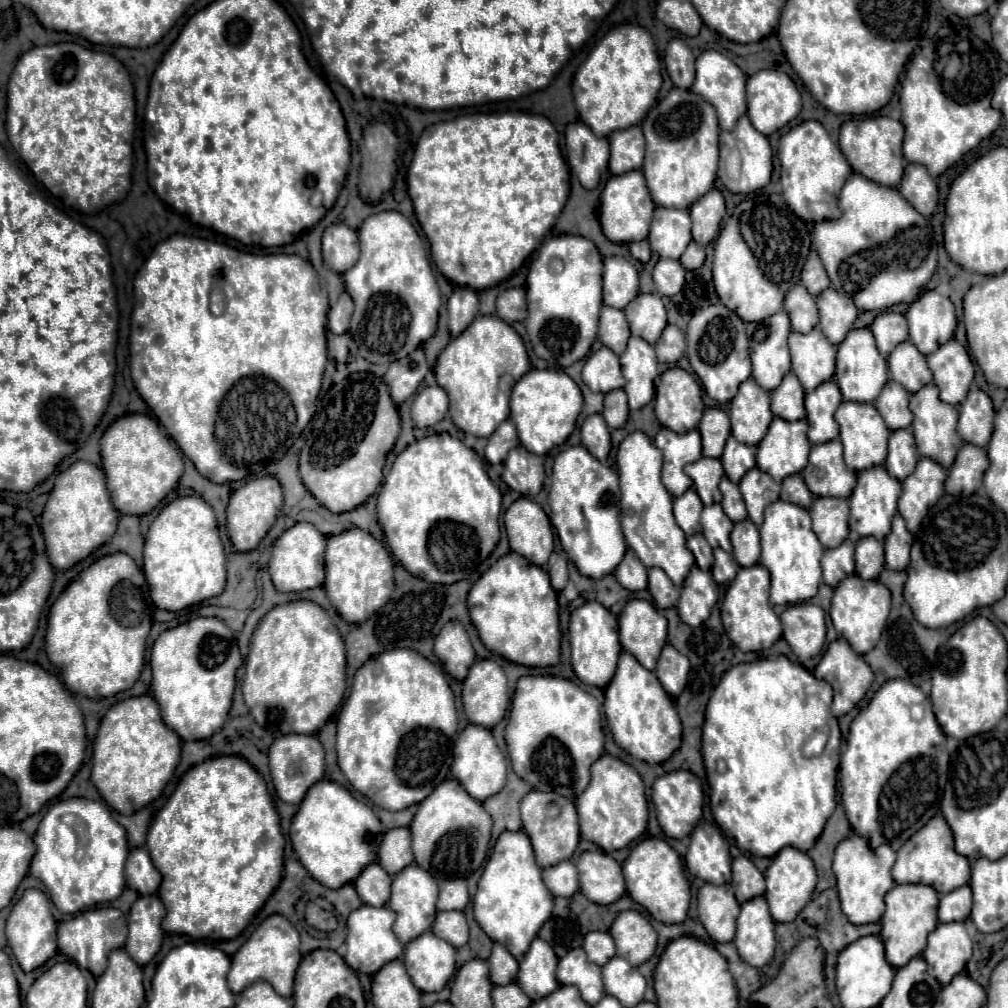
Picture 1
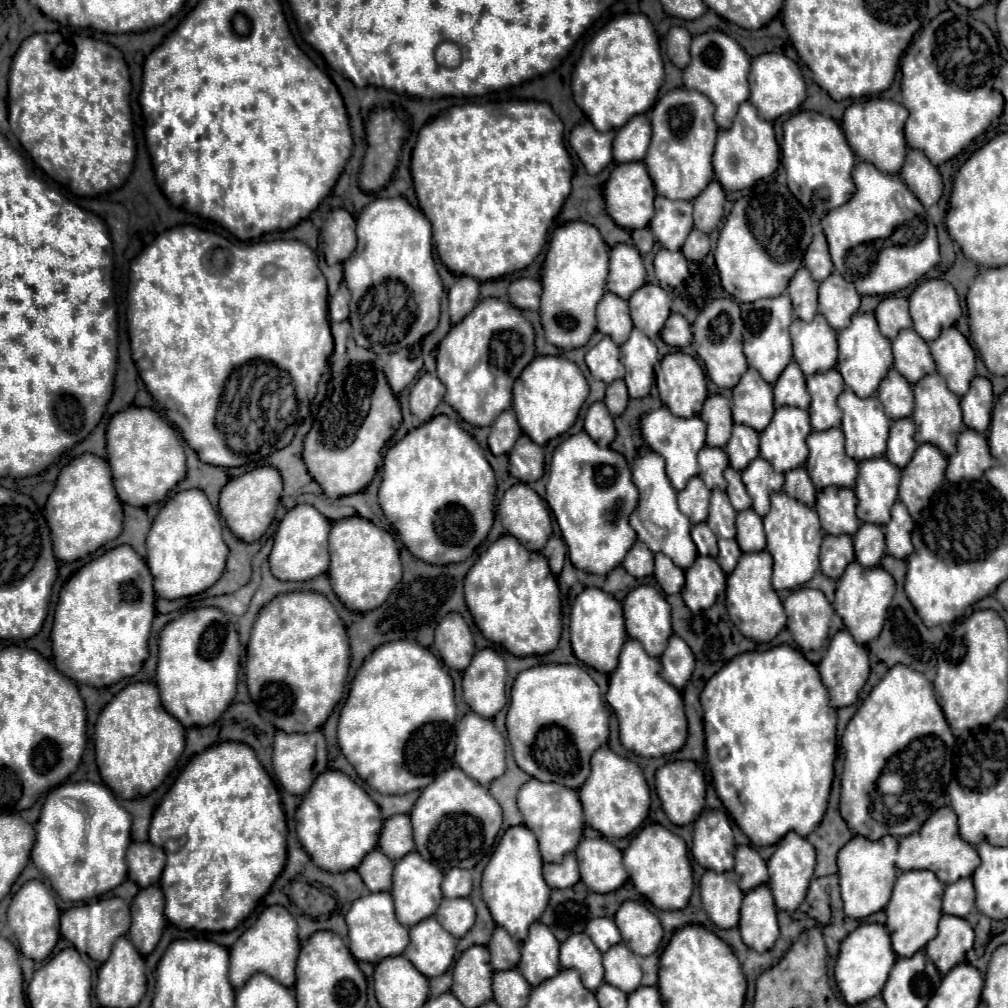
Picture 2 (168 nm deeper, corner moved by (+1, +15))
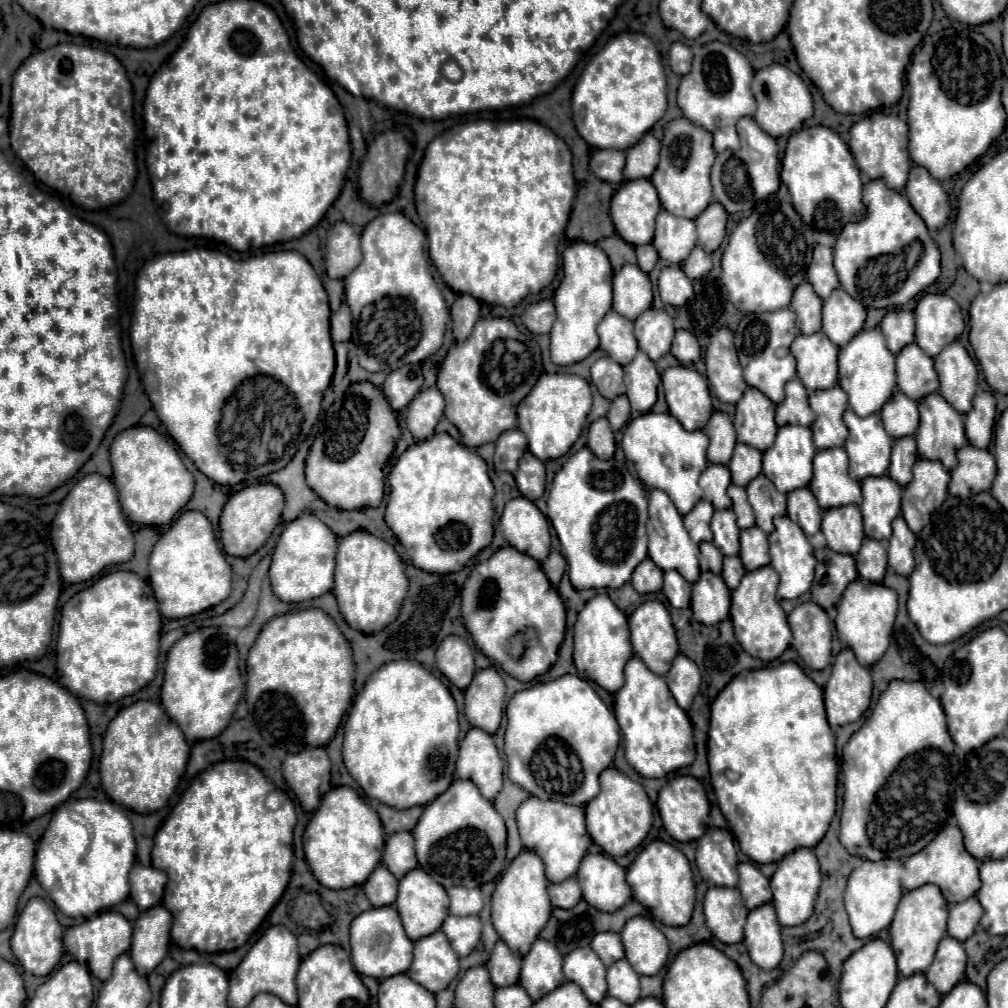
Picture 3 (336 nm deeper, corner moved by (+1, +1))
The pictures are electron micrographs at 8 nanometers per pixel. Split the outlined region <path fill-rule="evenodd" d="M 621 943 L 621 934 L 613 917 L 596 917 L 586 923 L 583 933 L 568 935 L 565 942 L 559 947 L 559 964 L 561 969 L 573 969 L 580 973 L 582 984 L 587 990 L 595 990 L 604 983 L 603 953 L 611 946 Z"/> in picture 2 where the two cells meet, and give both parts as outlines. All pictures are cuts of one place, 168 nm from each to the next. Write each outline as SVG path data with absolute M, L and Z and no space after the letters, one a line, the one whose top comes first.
M596 917L586 923L584 933L601 953L606 953L611 946L621 943L621 934L613 917Z
M584 932L568 935L567 940L561 942L559 964L561 969L577 970L582 984L593 993L605 982L603 953Z

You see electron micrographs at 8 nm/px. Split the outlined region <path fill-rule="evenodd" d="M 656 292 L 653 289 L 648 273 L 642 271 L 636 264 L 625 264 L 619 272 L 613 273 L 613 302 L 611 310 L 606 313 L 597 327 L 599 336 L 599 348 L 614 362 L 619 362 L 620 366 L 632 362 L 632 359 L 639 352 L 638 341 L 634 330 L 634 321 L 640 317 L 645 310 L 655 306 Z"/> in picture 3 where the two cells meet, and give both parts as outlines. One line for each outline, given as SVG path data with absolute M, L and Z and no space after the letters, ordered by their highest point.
M625 264L619 272L613 273L612 310L635 321L645 310L655 306L656 292L648 273L636 264Z
M612 309L606 313L597 327L599 348L622 367L630 364L639 352L633 330L634 321L620 316Z

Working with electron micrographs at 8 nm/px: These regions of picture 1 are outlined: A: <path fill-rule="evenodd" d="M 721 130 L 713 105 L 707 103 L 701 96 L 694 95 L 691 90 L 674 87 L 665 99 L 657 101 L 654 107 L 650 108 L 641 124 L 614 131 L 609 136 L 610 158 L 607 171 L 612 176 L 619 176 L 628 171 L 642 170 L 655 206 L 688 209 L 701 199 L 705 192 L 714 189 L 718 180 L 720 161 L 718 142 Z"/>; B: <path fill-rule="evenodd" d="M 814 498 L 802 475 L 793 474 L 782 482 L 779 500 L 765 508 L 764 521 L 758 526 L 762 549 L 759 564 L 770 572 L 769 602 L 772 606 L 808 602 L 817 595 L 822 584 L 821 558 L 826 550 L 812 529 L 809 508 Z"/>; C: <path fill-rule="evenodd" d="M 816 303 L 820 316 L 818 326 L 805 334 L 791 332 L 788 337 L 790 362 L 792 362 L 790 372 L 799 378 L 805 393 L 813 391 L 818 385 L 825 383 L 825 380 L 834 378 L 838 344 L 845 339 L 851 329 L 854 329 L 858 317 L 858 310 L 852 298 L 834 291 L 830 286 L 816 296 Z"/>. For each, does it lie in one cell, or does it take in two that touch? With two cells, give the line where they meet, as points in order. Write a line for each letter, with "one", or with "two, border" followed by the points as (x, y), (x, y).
A: two, border (640, 124), (645, 142), (642, 169)
B: two, border (780, 498), (803, 506), (808, 510)
C: two, border (817, 327), (828, 340), (837, 346)

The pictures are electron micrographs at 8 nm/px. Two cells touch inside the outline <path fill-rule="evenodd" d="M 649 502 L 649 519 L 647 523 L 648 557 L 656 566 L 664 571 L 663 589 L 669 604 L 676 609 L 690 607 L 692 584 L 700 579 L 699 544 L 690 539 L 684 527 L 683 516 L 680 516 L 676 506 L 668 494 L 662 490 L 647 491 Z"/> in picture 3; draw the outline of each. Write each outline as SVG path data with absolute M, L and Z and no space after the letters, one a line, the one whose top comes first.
M662 490L647 491L649 502L649 519L647 523L648 557L663 571L677 570L688 583L695 583L700 579L701 565L699 565L699 544L690 539L684 527L683 516L680 516L676 506L668 494Z
M677 570L664 571L661 591L672 607L676 609L690 607L692 584L684 580Z

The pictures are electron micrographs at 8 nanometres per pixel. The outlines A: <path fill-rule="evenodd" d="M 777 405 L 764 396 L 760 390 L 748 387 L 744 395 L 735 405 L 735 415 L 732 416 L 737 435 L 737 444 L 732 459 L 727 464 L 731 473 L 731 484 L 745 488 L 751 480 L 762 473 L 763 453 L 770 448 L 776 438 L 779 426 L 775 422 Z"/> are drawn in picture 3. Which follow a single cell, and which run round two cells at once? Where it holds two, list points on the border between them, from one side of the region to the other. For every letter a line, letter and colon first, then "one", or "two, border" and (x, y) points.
A: two, border (737, 443), (747, 443), (763, 452)

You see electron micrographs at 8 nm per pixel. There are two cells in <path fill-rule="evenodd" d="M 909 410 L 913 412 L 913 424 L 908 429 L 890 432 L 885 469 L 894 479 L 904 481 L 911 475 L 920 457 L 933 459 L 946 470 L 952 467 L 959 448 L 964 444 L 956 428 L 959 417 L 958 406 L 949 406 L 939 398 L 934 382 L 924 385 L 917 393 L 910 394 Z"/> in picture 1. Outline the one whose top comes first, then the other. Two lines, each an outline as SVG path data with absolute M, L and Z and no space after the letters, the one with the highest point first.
M934 382L924 385L917 393L910 394L909 410L914 419L911 426L920 457L933 459L946 470L952 467L959 448L964 444L956 428L959 417L958 406L949 406L939 398Z
M911 427L890 432L888 455L886 455L884 462L889 475L900 480L900 482L904 481L907 476L913 473L919 458L920 455Z

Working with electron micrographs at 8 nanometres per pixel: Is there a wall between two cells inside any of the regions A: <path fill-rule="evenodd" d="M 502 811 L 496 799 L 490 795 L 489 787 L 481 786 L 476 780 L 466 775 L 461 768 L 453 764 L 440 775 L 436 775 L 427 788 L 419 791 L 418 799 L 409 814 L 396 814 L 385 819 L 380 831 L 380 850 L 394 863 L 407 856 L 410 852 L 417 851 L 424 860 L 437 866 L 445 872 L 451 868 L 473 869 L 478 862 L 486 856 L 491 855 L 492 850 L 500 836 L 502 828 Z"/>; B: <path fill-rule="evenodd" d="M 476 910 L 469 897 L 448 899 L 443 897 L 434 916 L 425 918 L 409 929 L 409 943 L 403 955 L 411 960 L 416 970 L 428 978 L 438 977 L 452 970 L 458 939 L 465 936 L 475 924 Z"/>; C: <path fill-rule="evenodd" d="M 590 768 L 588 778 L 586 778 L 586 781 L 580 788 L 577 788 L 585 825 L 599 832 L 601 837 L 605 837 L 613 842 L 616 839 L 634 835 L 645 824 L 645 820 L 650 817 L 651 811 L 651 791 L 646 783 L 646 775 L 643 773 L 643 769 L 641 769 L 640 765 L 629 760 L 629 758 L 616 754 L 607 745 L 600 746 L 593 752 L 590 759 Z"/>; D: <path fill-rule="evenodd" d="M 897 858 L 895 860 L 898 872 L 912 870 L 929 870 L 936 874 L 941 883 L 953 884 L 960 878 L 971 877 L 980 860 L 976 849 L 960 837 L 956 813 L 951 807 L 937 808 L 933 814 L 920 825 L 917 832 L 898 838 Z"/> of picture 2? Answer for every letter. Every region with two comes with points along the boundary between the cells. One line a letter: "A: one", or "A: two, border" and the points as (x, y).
A: two, border (409, 814), (412, 832), (415, 850)
B: two, border (435, 916), (439, 923), (457, 939)
C: one
D: one

